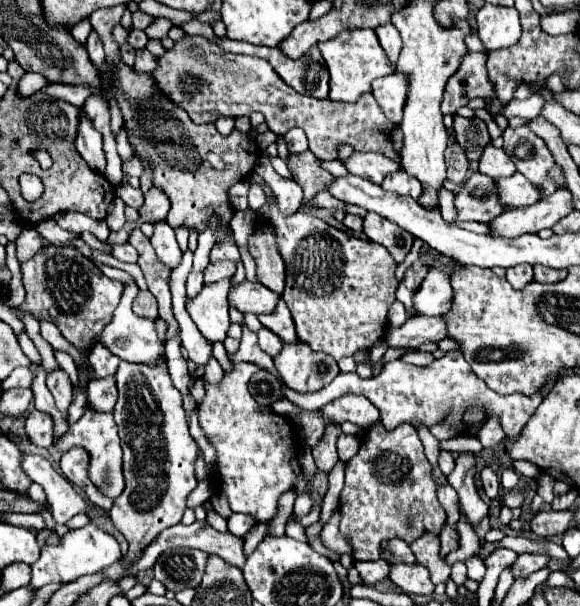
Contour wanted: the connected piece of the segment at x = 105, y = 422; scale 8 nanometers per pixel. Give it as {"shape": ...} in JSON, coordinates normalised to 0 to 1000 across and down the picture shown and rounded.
{"shape":[[[153,667],[147,670],[147,683],[140,686],[136,696],[119,703],[119,713],[105,719],[105,726],[95,726],[91,736],[105,746],[112,746],[122,736],[143,736],[157,749],[157,769],[153,769],[153,785],[164,802],[171,802],[184,818],[202,822],[212,805],[212,779],[209,779],[209,736],[205,736],[205,719],[202,719],[202,700],[195,693],[195,683],[184,680],[160,680]]]}

